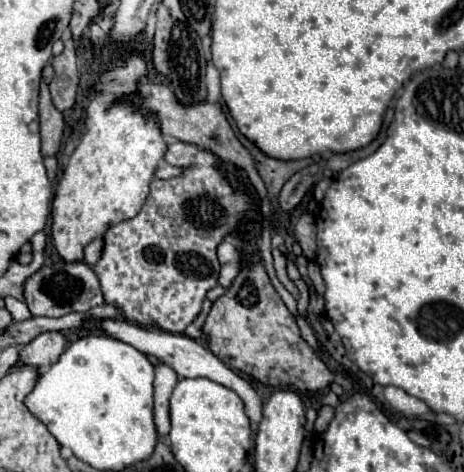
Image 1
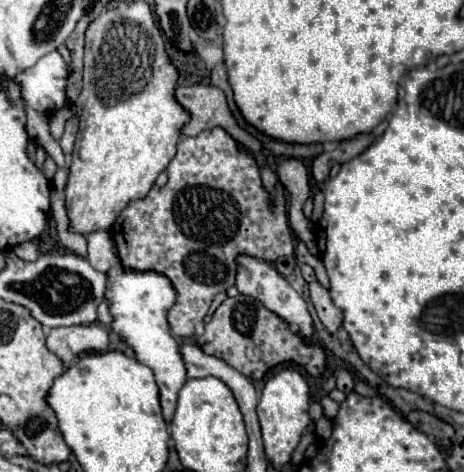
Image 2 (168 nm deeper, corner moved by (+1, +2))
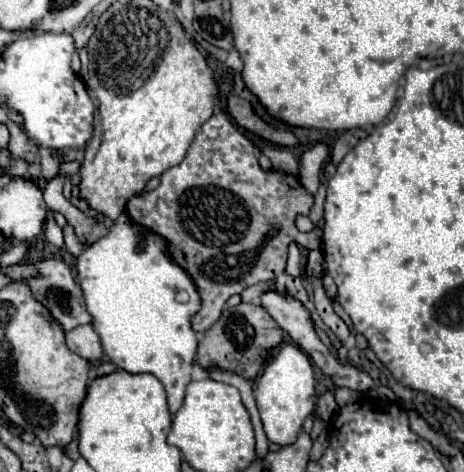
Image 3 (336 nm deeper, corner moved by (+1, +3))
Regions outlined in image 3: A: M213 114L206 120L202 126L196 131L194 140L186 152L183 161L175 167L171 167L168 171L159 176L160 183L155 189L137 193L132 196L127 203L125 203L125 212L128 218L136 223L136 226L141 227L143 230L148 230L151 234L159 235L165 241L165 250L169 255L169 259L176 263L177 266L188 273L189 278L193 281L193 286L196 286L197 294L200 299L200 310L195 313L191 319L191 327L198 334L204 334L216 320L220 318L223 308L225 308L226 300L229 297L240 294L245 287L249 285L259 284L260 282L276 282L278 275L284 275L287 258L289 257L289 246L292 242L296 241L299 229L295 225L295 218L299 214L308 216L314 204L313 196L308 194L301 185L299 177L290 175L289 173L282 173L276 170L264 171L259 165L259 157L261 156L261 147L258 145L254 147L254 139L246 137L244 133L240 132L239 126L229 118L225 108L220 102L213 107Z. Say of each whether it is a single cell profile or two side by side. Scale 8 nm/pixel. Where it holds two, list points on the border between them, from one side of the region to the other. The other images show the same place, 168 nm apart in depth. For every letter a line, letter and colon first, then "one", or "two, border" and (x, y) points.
A: one

